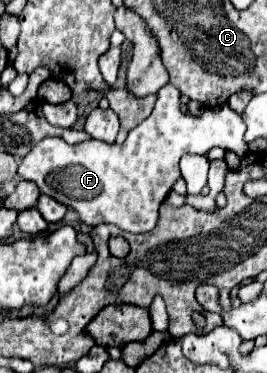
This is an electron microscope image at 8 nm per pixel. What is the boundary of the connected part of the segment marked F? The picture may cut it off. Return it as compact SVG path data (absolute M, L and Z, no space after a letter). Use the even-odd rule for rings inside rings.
M173 84L163 86L157 92L157 102L149 118L145 118L139 126L135 126L123 144L105 144L101 140L85 140L79 144L67 144L65 140L41 140L31 148L31 152L21 160L17 168L17 176L21 180L33 182L41 194L51 196L53 200L73 208L81 222L87 226L99 224L115 224L117 228L133 234L145 234L155 228L159 220L159 206L165 196L171 192L175 180L181 178L179 160L183 154L205 154L213 146L235 152L239 158L247 154L247 144L243 142L245 124L241 116L231 110L229 104L219 104L219 108L209 108L203 116L189 116L179 110L179 90Z

